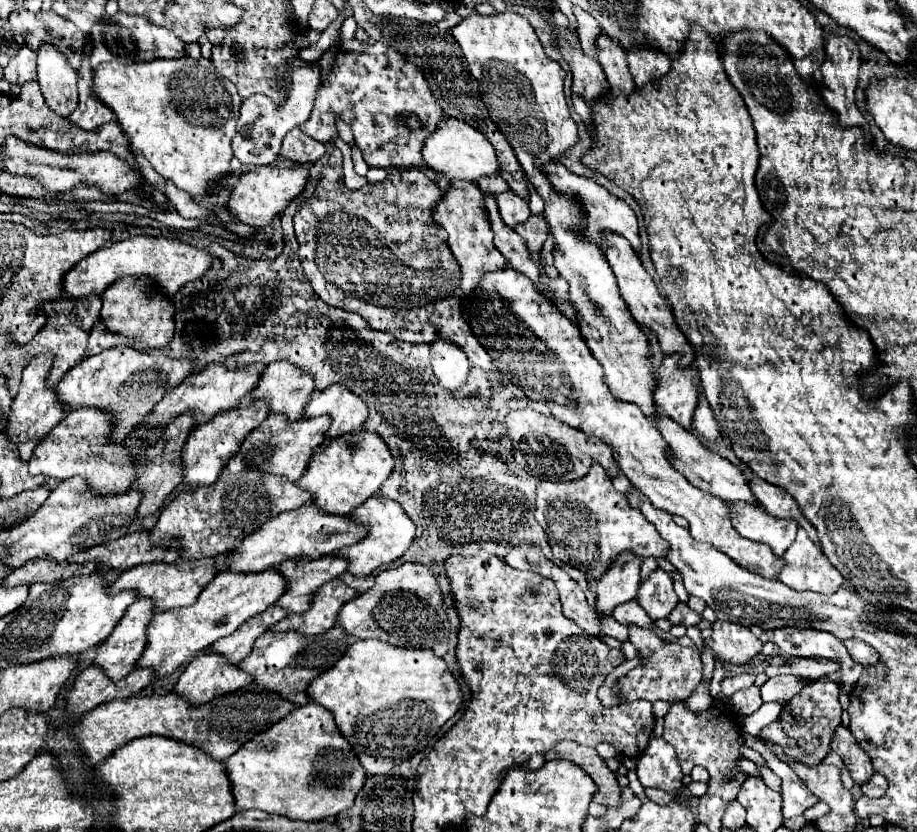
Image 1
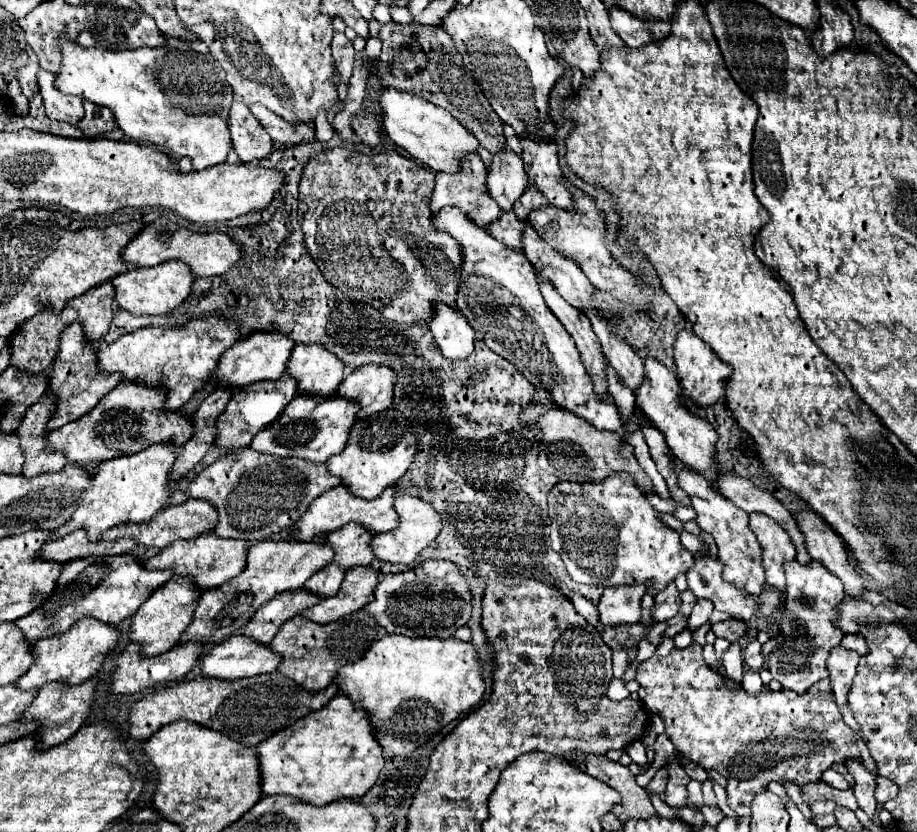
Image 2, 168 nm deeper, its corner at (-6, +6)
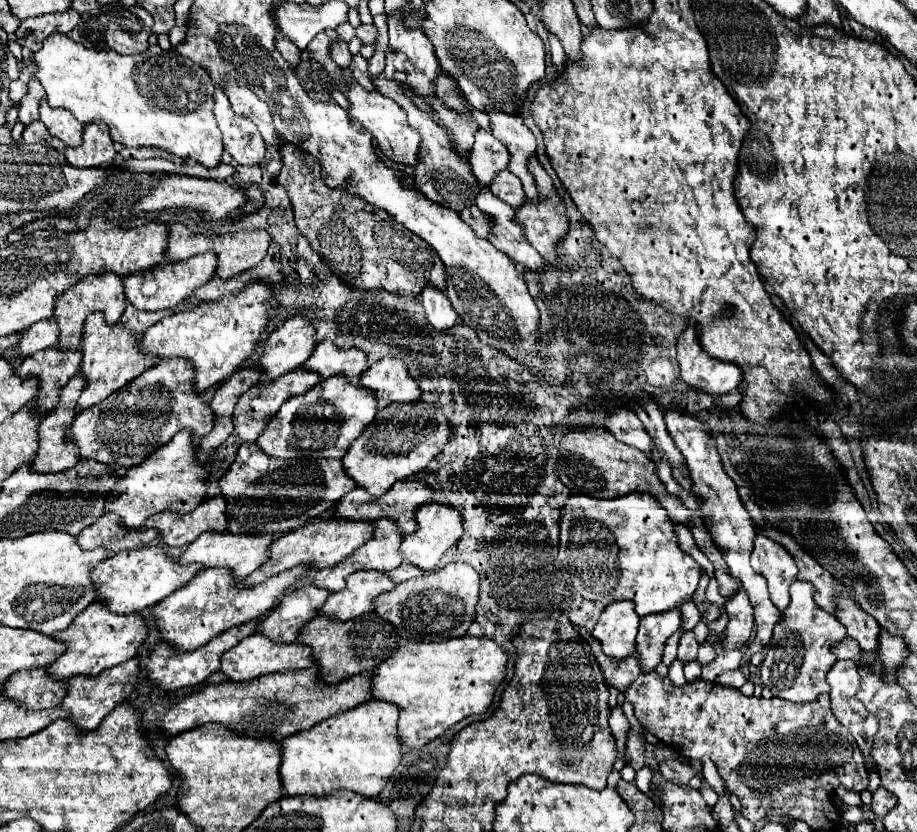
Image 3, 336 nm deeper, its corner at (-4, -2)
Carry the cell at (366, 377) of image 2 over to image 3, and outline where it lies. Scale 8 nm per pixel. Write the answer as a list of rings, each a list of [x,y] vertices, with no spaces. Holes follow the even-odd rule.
[[[381,358],[373,362],[359,380],[361,386],[375,392],[379,408],[385,408],[391,402],[415,402],[421,396],[417,382],[399,358]]]

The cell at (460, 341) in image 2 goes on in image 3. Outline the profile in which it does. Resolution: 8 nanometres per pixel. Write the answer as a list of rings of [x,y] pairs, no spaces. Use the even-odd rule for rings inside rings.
[[[425,284],[425,288],[421,290],[421,302],[425,306],[427,320],[435,330],[445,332],[445,330],[453,328],[459,314],[451,306],[451,302],[449,302],[449,298],[445,296],[443,290],[439,290],[431,284]]]

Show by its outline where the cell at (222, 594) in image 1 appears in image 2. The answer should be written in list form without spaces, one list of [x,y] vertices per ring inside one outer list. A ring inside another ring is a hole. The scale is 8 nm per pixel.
[[[263,540],[257,542],[249,548],[247,552],[247,564],[243,568],[243,572],[225,582],[219,588],[211,588],[211,590],[201,590],[199,598],[197,598],[197,608],[193,614],[191,624],[185,628],[185,632],[181,634],[179,644],[185,642],[203,642],[203,644],[217,644],[223,638],[241,634],[243,626],[251,620],[251,616],[267,602],[271,600],[277,592],[283,590],[297,590],[303,588],[303,584],[319,570],[327,564],[327,560],[331,560],[331,548],[323,546],[321,540],[315,542],[295,542],[295,540]]]

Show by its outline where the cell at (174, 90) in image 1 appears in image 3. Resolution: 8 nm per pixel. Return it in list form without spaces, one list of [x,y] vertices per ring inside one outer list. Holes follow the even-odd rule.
[[[53,34],[45,40],[41,50],[33,54],[31,62],[35,64],[33,76],[45,88],[51,108],[69,110],[81,124],[95,124],[97,120],[105,122],[113,142],[123,146],[163,148],[179,158],[191,158],[205,168],[215,168],[219,164],[223,144],[213,116],[211,78],[201,66],[183,58],[175,50],[161,50],[161,46],[155,44],[141,54],[121,56],[107,50],[89,50],[65,34]]]

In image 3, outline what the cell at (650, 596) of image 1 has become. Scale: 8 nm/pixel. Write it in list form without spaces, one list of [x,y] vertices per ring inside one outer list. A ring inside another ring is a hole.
[[[671,610],[641,618],[637,634],[637,652],[641,672],[653,672],[663,658],[665,640],[681,626],[681,612]]]

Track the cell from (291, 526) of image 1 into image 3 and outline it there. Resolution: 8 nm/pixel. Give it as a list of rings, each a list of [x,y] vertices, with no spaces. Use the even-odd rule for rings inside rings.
[[[401,480],[401,482],[395,482],[393,488],[389,488],[389,492],[385,496],[369,496],[369,492],[365,492],[363,502],[343,498],[339,502],[339,518],[343,518],[343,520],[365,520],[365,522],[373,522],[373,520],[379,520],[379,518],[389,518],[389,520],[397,522],[397,526],[405,534],[411,534],[411,532],[417,530],[417,522],[415,522],[417,508],[421,508],[423,504],[429,504],[433,494],[435,494],[435,490],[431,486],[419,482],[419,480]]]

